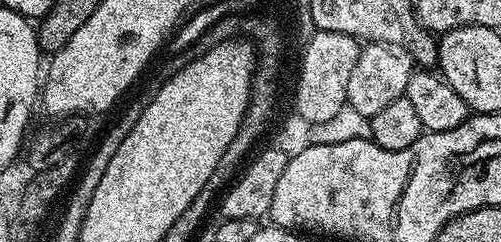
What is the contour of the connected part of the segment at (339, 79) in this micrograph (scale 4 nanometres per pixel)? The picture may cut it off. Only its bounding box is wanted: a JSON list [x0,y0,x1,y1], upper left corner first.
[294,31,360,123]

